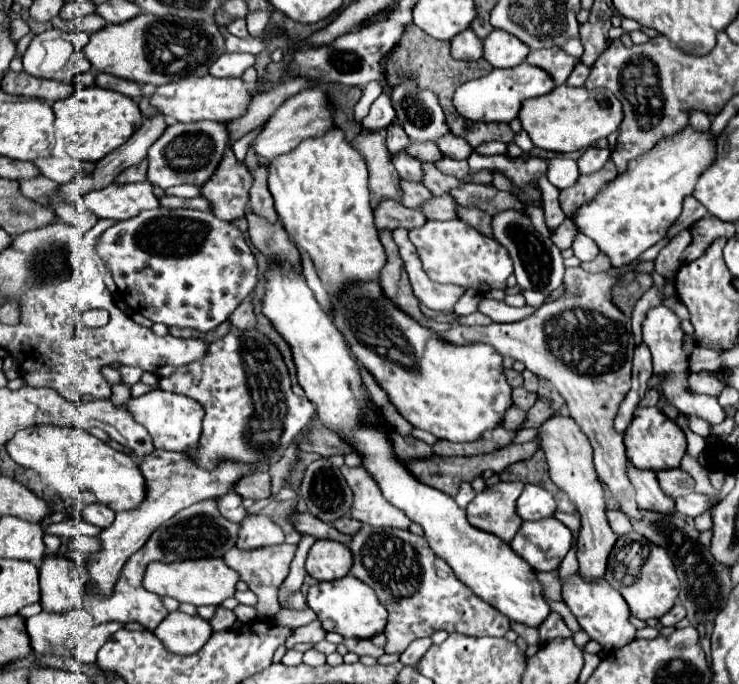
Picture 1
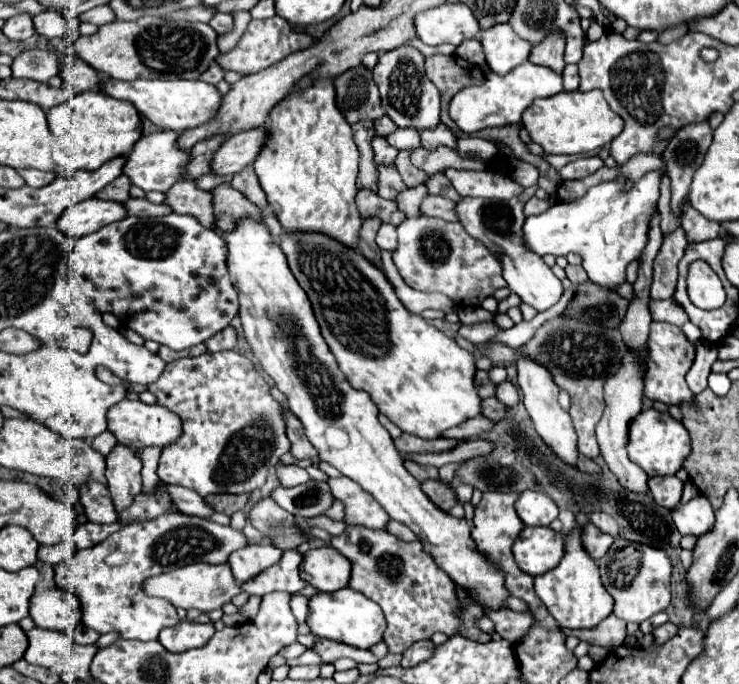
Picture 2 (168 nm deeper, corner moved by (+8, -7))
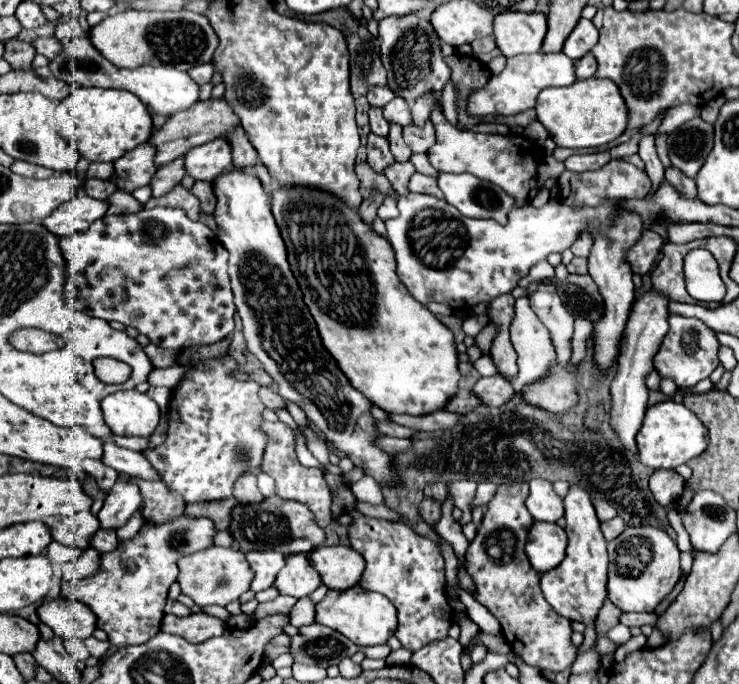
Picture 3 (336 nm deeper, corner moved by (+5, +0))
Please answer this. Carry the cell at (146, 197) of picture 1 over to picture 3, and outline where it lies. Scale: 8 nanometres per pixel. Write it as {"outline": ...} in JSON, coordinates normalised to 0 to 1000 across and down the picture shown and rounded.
{"outline":[[[103,284],[97,292],[87,295],[81,304],[76,304],[68,316],[57,322],[57,327],[73,339],[76,345],[95,345],[103,339],[114,339],[122,333],[122,327],[133,319],[138,319],[146,307],[146,295],[122,289],[116,284]]]}

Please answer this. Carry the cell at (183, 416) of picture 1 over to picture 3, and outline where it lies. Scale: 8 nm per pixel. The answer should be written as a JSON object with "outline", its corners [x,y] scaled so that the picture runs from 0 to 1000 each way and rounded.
{"outline":[[[184,570],[154,573],[138,585],[138,602],[152,635],[192,637],[208,635],[217,617],[217,599],[208,585]]]}

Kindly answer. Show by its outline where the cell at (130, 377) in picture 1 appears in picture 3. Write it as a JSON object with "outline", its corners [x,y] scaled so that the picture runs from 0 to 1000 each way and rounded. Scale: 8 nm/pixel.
{"outline":[[[311,518],[295,520],[290,526],[271,526],[271,529],[254,526],[252,535],[254,535],[252,547],[244,553],[241,567],[235,567],[230,579],[227,640],[211,658],[195,661],[195,667],[222,696],[222,705],[230,713],[235,713],[235,719],[246,722],[252,734],[309,728],[317,719],[317,705],[330,690],[344,690],[355,678],[363,635],[355,629],[357,620],[355,602],[360,599],[360,594],[349,579],[352,564],[344,556],[322,556],[317,550],[319,544],[327,544],[327,538]]]}

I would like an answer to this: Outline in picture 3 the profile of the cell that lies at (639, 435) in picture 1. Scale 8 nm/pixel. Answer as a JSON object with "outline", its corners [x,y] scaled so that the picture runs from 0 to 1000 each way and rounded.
{"outline":[[[901,585],[874,599],[869,626],[861,635],[861,649],[863,649],[863,670],[871,681],[885,684],[885,687],[917,684],[920,678],[928,678],[931,673],[947,667],[955,658],[958,632],[953,620],[926,591]]]}

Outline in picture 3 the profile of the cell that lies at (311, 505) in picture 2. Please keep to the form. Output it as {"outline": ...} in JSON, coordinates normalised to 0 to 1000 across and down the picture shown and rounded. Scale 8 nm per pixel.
{"outline":[[[349,690],[349,713],[352,713],[352,719],[357,722],[357,725],[373,725],[373,711],[371,711],[371,702],[363,696],[363,693],[357,693],[357,690]]]}

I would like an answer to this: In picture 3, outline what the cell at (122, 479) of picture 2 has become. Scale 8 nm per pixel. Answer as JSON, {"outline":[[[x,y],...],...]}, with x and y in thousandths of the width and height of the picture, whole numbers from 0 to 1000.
{"outline":[[[165,699],[157,702],[152,716],[146,719],[141,740],[133,751],[138,772],[162,772],[171,766],[171,760],[181,751],[181,746],[189,740],[192,725],[189,713],[179,705],[171,705]]]}

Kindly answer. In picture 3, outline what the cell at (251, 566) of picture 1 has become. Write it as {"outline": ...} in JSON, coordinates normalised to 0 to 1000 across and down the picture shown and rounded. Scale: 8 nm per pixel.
{"outline":[[[395,810],[387,813],[387,825],[376,836],[371,857],[379,868],[411,874],[433,857],[433,839],[425,836],[414,810]]]}

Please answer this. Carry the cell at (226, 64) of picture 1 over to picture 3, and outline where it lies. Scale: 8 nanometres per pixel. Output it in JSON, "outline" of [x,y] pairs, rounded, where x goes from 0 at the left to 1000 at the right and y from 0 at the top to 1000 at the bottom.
{"outline":[[[281,91],[281,94],[271,94],[271,99],[257,99],[254,108],[257,108],[268,123],[281,123],[281,120],[287,117],[290,105],[292,105],[290,94]]]}

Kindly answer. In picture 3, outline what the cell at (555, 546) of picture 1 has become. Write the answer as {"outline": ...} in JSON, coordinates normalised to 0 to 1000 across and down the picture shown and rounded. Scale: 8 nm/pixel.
{"outline":[[[723,763],[712,801],[709,801],[720,830],[731,839],[752,830],[763,819],[766,807],[766,778],[747,763]]]}

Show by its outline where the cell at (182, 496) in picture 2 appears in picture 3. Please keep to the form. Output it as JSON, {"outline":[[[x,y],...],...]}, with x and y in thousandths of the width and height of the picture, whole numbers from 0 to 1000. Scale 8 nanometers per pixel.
{"outline":[[[152,643],[141,646],[141,667],[138,675],[149,684],[154,684],[162,696],[184,696],[203,705],[219,705],[219,696],[214,687],[195,670],[189,661],[179,661],[171,655],[157,652]]]}

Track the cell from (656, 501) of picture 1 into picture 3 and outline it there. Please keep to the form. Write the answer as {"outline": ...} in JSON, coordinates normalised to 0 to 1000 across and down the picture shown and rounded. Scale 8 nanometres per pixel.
{"outline":[[[880,424],[869,430],[853,456],[842,503],[839,503],[839,520],[834,529],[834,550],[825,561],[825,623],[842,649],[842,655],[853,661],[863,661],[858,637],[869,623],[871,602],[877,596],[877,567],[874,567],[874,550],[885,541],[885,518],[890,515],[896,503],[896,491],[904,485],[904,436],[893,433],[890,427]]]}

